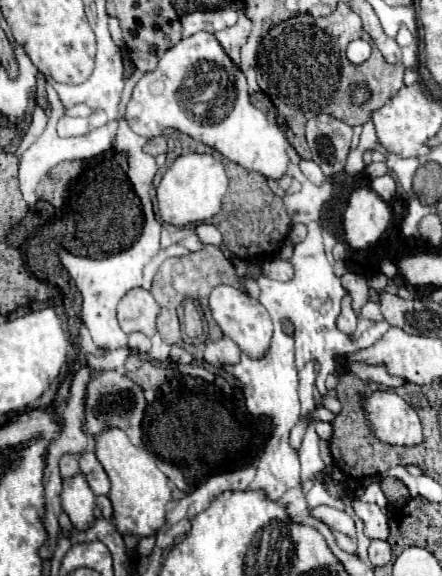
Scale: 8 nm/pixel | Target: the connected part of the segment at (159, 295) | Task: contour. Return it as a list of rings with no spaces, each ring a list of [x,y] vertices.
[[[206,245],[204,249],[190,253],[186,257],[178,257],[178,259],[168,259],[158,273],[154,275],[152,281],[152,289],[150,293],[154,295],[156,303],[160,305],[160,315],[158,315],[158,333],[162,335],[162,339],[168,345],[186,345],[180,339],[180,327],[178,327],[178,319],[176,319],[176,309],[184,299],[198,299],[204,301],[204,309],[208,309],[208,295],[216,285],[232,285],[232,287],[240,287],[240,281],[234,273],[232,263],[224,257],[224,253],[214,247],[214,245]]]

